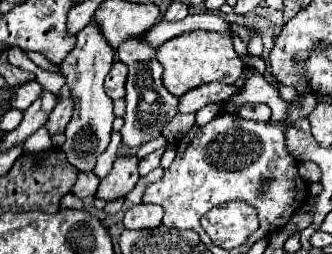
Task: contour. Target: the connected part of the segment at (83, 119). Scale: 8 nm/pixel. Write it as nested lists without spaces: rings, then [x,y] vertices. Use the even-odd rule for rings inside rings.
[[[89,22],[79,34],[75,48],[67,54],[67,58],[59,64],[59,72],[65,76],[67,86],[71,88],[71,98],[75,102],[73,118],[65,130],[65,144],[61,146],[67,154],[69,164],[73,164],[77,170],[93,170],[95,158],[107,148],[111,140],[111,126],[115,120],[113,114],[113,100],[105,94],[105,76],[111,70],[111,64],[115,62],[115,50],[105,42],[101,32],[97,30],[95,22]]]

